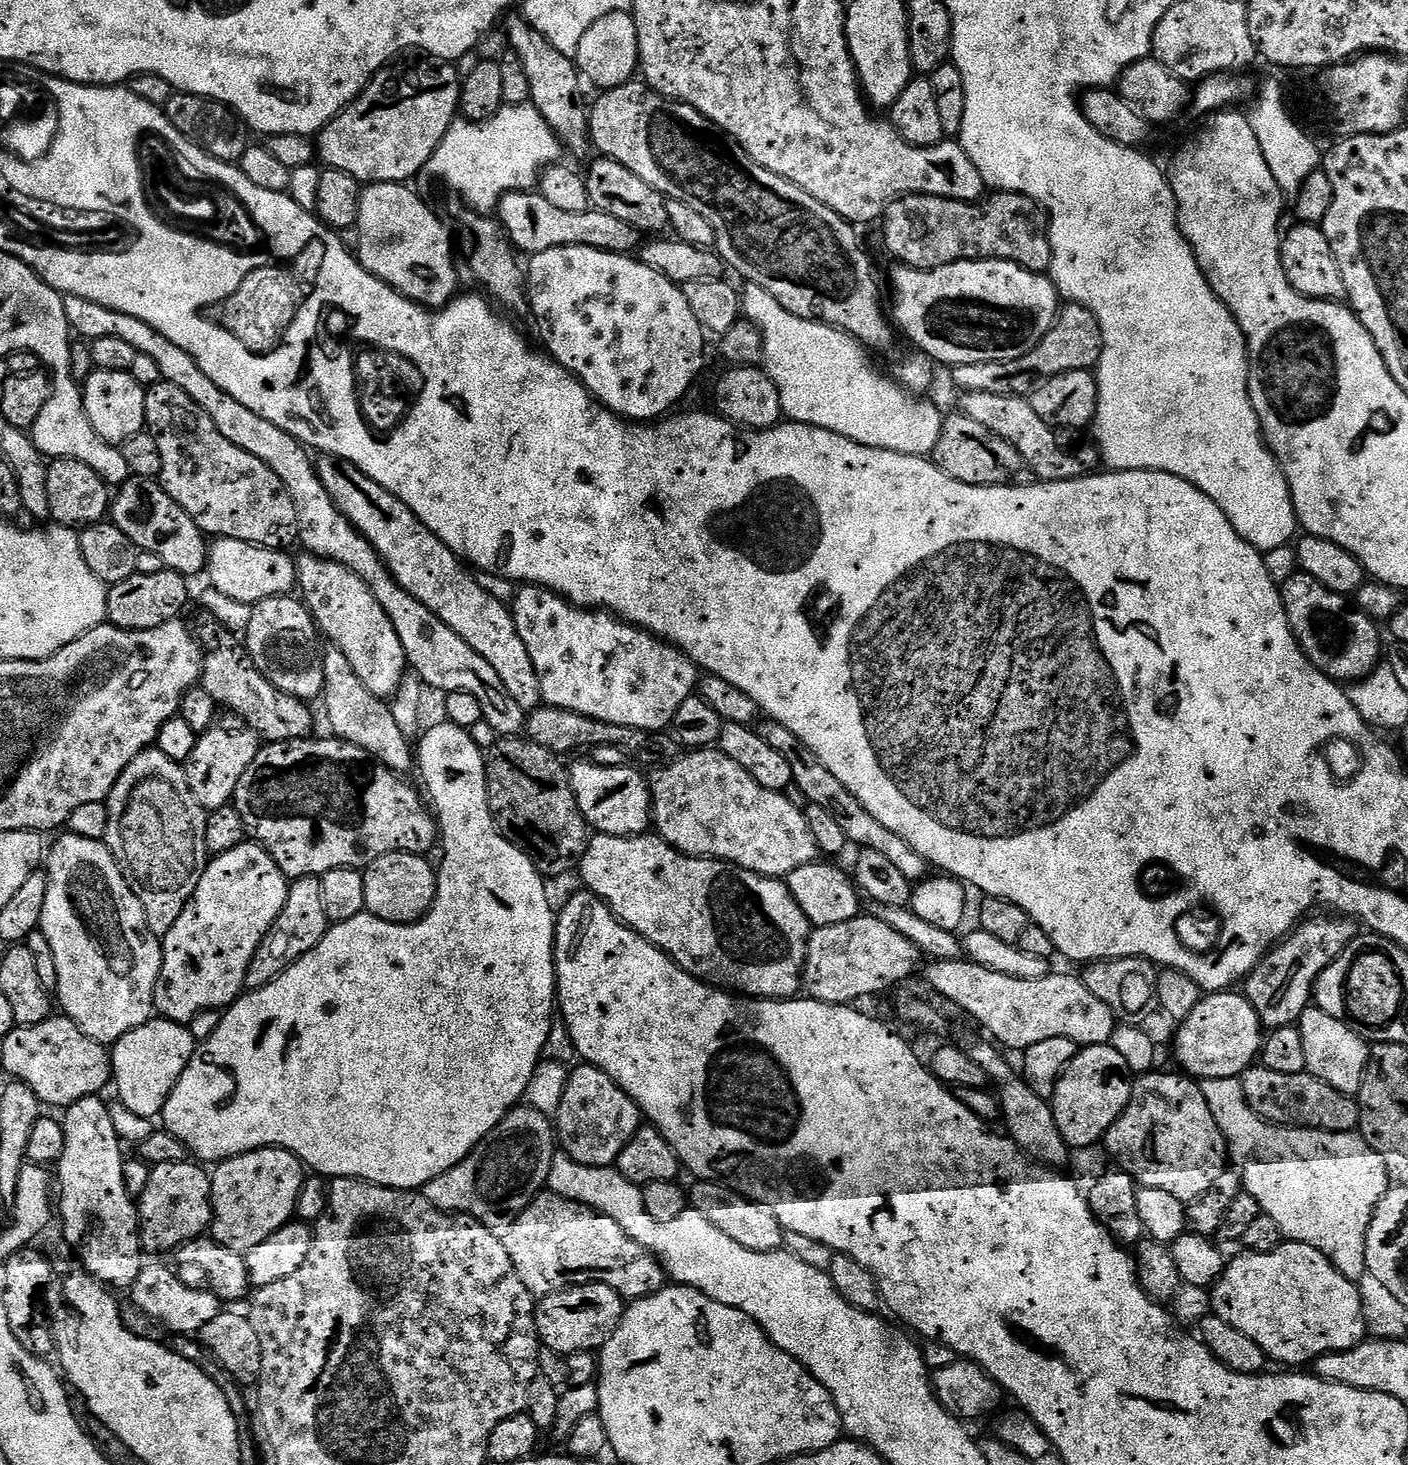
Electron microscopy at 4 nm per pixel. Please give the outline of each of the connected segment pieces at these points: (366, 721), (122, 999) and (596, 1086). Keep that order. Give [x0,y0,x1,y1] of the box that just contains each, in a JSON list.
[[322,646,414,774],[39,834,164,1046],[554,1063,642,1168]]

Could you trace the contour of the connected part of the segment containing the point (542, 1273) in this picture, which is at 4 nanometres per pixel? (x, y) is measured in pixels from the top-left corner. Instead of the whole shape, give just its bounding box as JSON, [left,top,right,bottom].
[502,1191,666,1302]

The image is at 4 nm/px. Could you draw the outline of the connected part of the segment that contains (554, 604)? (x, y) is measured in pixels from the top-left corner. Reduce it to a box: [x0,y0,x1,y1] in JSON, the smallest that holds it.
[510,586,698,732]

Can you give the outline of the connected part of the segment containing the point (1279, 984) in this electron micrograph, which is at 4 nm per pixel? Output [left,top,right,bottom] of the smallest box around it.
[1243,914,1357,1030]

